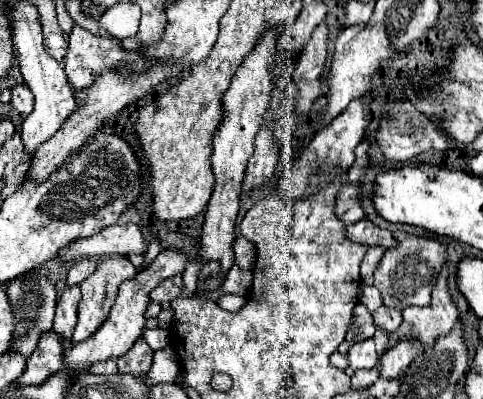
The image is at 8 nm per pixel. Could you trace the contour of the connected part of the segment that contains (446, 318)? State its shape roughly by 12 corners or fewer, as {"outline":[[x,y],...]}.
{"outline":[[445,266],[429,306],[403,310],[389,346],[413,334],[431,348],[451,332],[459,308],[447,288]]}

